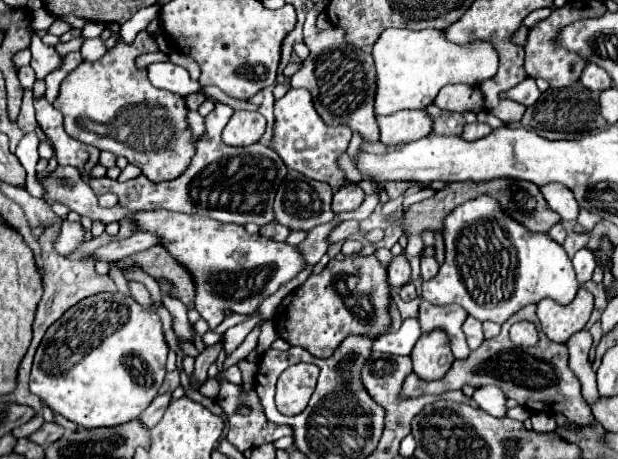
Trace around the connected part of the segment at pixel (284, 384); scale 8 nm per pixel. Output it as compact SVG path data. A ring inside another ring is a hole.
M298 363L282 372L276 386L276 406L282 414L297 415L308 405L319 376L320 369L314 364Z

